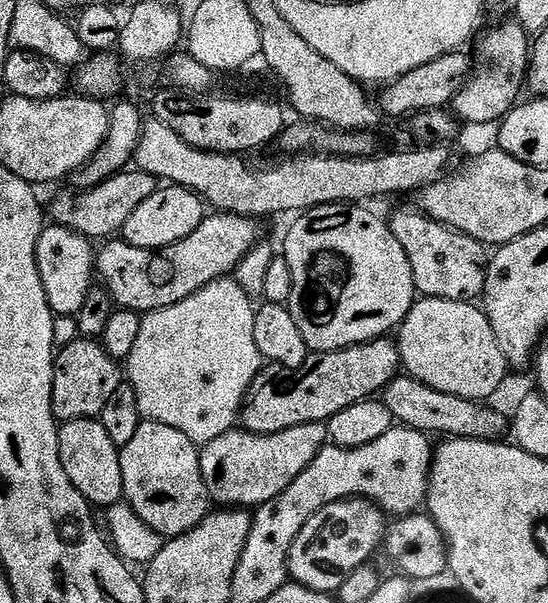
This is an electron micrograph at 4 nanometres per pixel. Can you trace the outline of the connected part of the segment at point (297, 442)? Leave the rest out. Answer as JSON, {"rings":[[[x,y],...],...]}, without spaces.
{"rings":[[[318,421],[289,427],[285,431],[277,431],[273,435],[257,435],[236,427],[200,448],[199,462],[201,463],[203,486],[207,489],[208,498],[214,504],[216,501],[216,506],[219,507],[264,505],[277,495],[281,495],[281,491],[285,491],[285,487],[289,487],[289,483],[293,483],[293,479],[297,479],[297,475],[301,475],[301,471],[305,471],[305,467],[309,467],[309,463],[313,463],[315,456],[323,450],[326,444],[328,444],[326,424]]]}

